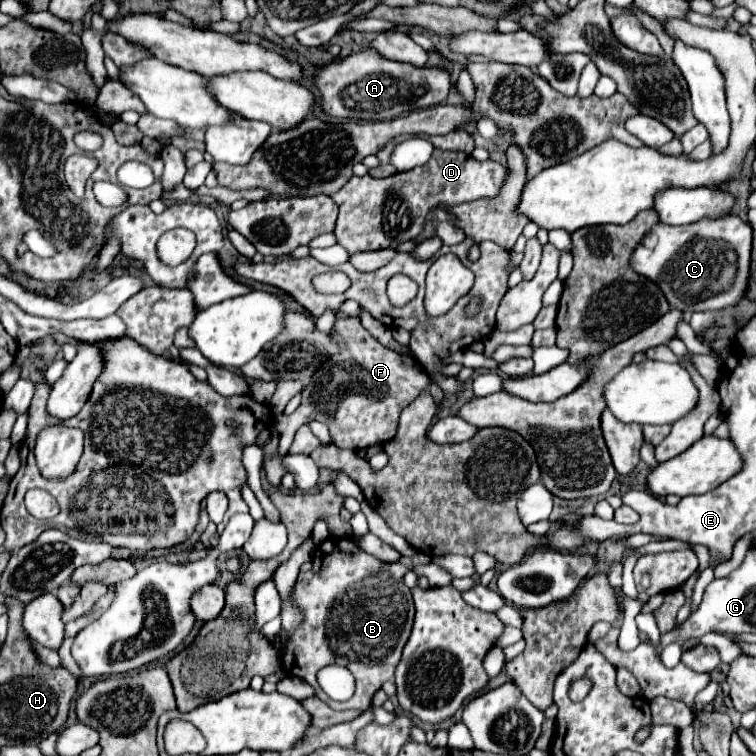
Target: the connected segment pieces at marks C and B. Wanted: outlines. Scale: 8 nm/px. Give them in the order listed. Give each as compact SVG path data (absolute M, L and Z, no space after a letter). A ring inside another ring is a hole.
M732 213L678 227L656 223L648 231L648 237L636 245L630 267L660 287L670 309L682 313L718 311L736 305L744 297L750 271L750 247L752 227ZM654 237L656 245L650 245L648 241Z
M328 537L324 543L316 547L314 553L316 553L314 567L298 575L290 601L282 601L281 604L282 628L290 633L290 643L286 645L286 651L282 653L282 663L290 675L310 683L314 691L318 693L318 697L332 709L366 711L370 707L372 695L382 687L384 681L394 677L394 669L402 657L402 647L406 645L406 639L410 637L410 631L412 631L414 601L412 601L410 589L404 585L404 575L418 565L428 565L430 557L418 553L414 557L402 557L396 563L384 563L368 555L366 551L362 551L354 537L342 537L342 539ZM334 663L348 667L356 679L356 691L352 699L348 699L346 703L332 701L320 689L316 681L316 673L322 667L334 665Z

